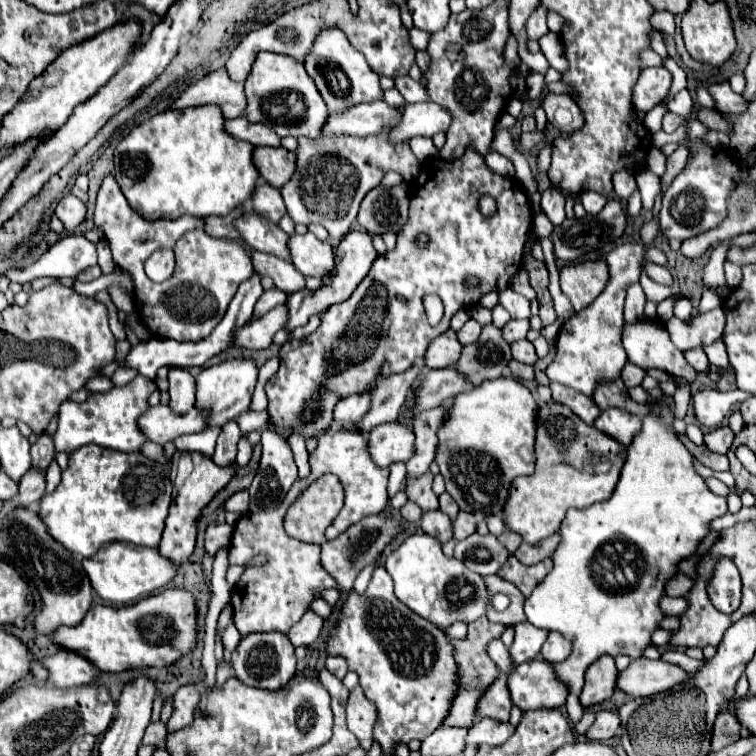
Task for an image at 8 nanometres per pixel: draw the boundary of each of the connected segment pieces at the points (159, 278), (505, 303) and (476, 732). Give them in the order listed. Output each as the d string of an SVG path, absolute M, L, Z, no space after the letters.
M157 250L145 262L145 272L153 282L165 282L167 278L171 278L173 268L175 268L173 250Z
M511 288L499 294L499 304L511 314L511 318L529 318L529 300Z
M483 718L479 720L473 728L469 728L467 734L467 744L479 746L479 744L489 744L489 746L501 746L511 738L513 726L509 722L499 722L493 718Z

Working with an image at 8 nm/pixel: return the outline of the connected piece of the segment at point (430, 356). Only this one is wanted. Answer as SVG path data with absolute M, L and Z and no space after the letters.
M447 330L431 340L425 354L427 368L451 368L461 356L461 344L455 338L455 330Z

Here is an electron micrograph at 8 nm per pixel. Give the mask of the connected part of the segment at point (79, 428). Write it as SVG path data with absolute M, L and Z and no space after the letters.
M137 376L133 382L125 386L115 386L105 394L93 394L83 404L73 400L63 402L59 408L59 424L53 434L55 450L57 452L65 450L67 454L71 454L83 444L97 444L97 446L105 446L121 452L137 452L145 442L145 436L137 428L137 418L149 408L147 398L155 390L157 386L153 380Z

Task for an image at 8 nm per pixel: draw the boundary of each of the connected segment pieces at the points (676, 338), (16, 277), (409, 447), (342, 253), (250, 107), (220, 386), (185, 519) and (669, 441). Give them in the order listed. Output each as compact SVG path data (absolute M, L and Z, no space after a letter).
M721 306L715 310L709 310L707 314L697 316L691 324L677 322L677 318L671 318L667 322L671 340L679 350L713 344L715 340L719 340L723 336L723 328L725 328L725 314L723 314Z
M71 234L49 246L49 250L27 268L9 268L3 272L11 282L31 282L35 278L57 278L57 276L75 276L81 270L97 264L95 244L91 244L83 234Z
M387 422L375 426L369 438L369 452L379 466L391 466L395 462L407 462L415 454L415 434L411 426L401 422Z
M359 230L349 232L337 248L337 258L335 258L337 266L329 276L323 278L323 286L319 290L301 290L301 292L295 292L287 298L289 316L287 316L285 330L295 330L299 326L305 326L313 314L323 312L329 306L347 300L353 294L353 290L359 286L359 282L367 276L367 270L371 270L371 264L375 262L375 258L377 258L377 250L373 248L371 236L367 232L359 232Z
M259 52L257 60L253 62L251 74L245 82L245 96L247 96L247 120L249 122L263 122L271 126L281 138L283 136L307 136L317 138L321 128L329 116L323 98L305 72L303 64L291 56L273 54L273 52Z
M243 358L225 360L217 366L205 368L197 376L195 406L199 406L199 410L207 410L207 414L211 414L211 426L223 426L227 420L233 420L239 414L249 410L251 396L253 396L253 390L257 384L257 374L259 374L259 370L255 366L255 360L243 360Z
M191 452L193 458L193 472L189 474L189 478L177 486L175 484L175 474L177 474L177 460L179 456L173 454L171 460L171 482L173 482L173 500L171 500L171 510L165 518L165 530L163 530L163 538L159 542L159 552L163 556L167 556L169 560L173 560L175 564L185 562L193 548L195 548L195 536L197 536L197 522L199 522L199 514L201 510L207 506L207 502L213 500L213 496L223 490L223 486L227 486L227 482L233 478L235 470L231 470L231 466L215 466L215 462L211 462L209 456L203 454L195 454Z
M661 398L649 400L649 414L643 418L641 430L629 446L629 456L623 466L619 484L613 496L601 504L577 510L571 508L561 524L561 542L553 552L553 570L537 584L533 594L525 600L527 620L545 630L557 630L565 638L573 640L573 650L565 662L555 663L557 678L567 686L567 714L573 722L579 722L583 706L579 702L579 690L583 686L583 674L591 662L603 654L617 656L625 652L631 658L639 658L643 648L651 644L651 632L663 620L659 610L659 598L665 594L665 582L677 572L677 562L695 552L699 540L709 534L709 520L727 512L727 500L715 496L705 480L695 472L691 454L679 440L673 428L673 410Z

